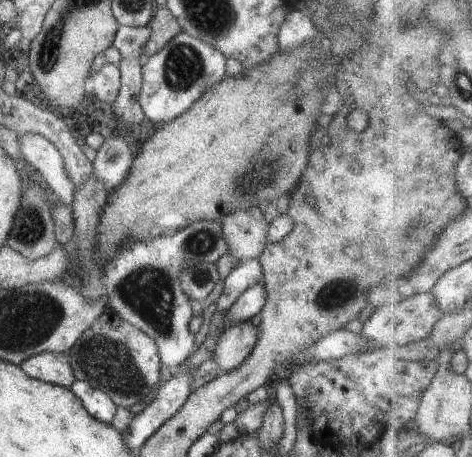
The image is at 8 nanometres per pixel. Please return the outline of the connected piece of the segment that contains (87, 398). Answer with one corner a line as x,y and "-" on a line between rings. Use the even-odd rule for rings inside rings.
80,380
73,381
68,389
81,401
83,408
95,420
102,423
111,422
116,406
107,394
91,388
89,384

